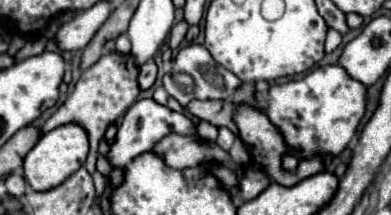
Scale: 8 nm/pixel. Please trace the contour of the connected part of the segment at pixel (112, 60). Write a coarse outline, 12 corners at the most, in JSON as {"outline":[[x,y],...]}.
{"outline":[[104,53],[42,125],[78,123],[92,147],[136,101],[136,65]]}

